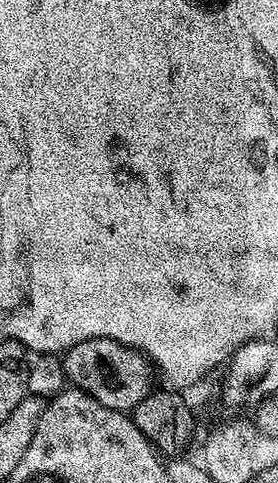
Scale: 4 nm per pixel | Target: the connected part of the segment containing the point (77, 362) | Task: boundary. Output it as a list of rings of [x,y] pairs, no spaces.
[[[88,338],[84,342],[76,342],[66,349],[61,361],[62,371],[73,387],[87,392],[96,398],[96,402],[117,412],[129,413],[152,391],[152,368],[146,357],[112,338]]]

